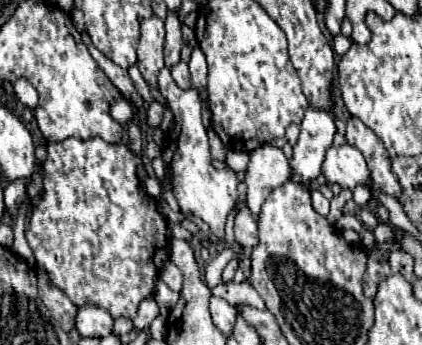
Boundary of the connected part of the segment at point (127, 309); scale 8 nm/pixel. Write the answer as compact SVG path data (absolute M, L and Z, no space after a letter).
M65 139L59 143L49 143L47 145L47 159L41 169L43 177L43 193L41 201L33 207L31 219L29 219L29 229L25 231L25 239L29 247L33 249L35 261L39 267L43 267L51 279L53 285L57 285L75 305L85 305L85 303L95 303L97 307L103 307L109 311L113 317L129 317L133 319L137 315L137 307L143 299L153 295L155 287L155 277L161 271L163 263L167 261L167 243L169 243L169 231L167 231L167 221L161 217L161 213L155 207L155 201L145 193L143 185L137 179L137 159L135 155L127 149L125 143L103 143L103 139L89 139L89 141L79 141L79 139Z

